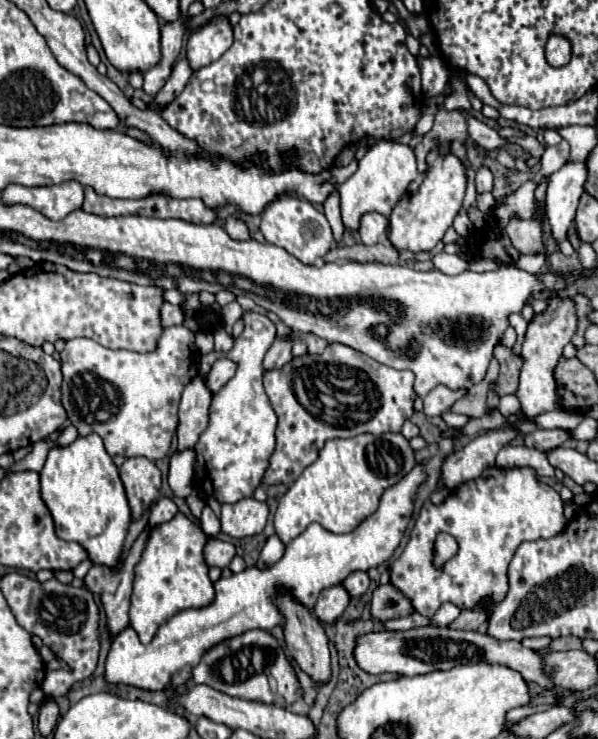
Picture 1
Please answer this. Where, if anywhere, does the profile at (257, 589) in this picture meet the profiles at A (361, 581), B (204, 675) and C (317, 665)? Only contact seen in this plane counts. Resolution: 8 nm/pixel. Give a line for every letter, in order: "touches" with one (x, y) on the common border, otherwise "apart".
A: touches (352, 572)
B: touches (220, 642)
C: touches (293, 598)

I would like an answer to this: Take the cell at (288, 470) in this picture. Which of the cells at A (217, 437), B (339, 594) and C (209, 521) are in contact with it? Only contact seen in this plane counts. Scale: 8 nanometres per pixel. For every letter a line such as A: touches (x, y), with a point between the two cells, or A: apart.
A: touches (275, 427)
B: apart
C: apart

